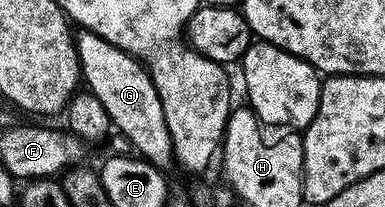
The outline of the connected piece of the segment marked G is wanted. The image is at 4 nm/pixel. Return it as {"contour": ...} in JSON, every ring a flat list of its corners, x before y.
{"contour":[[90,32,76,33,75,47,82,81,86,89,97,96,97,100,101,100,105,112,109,112,112,127,131,141,131,150,138,157,160,168,172,165,175,153,169,128,165,124,165,112,161,108,161,96,157,96,157,88,144,63,109,44,109,40]]}

